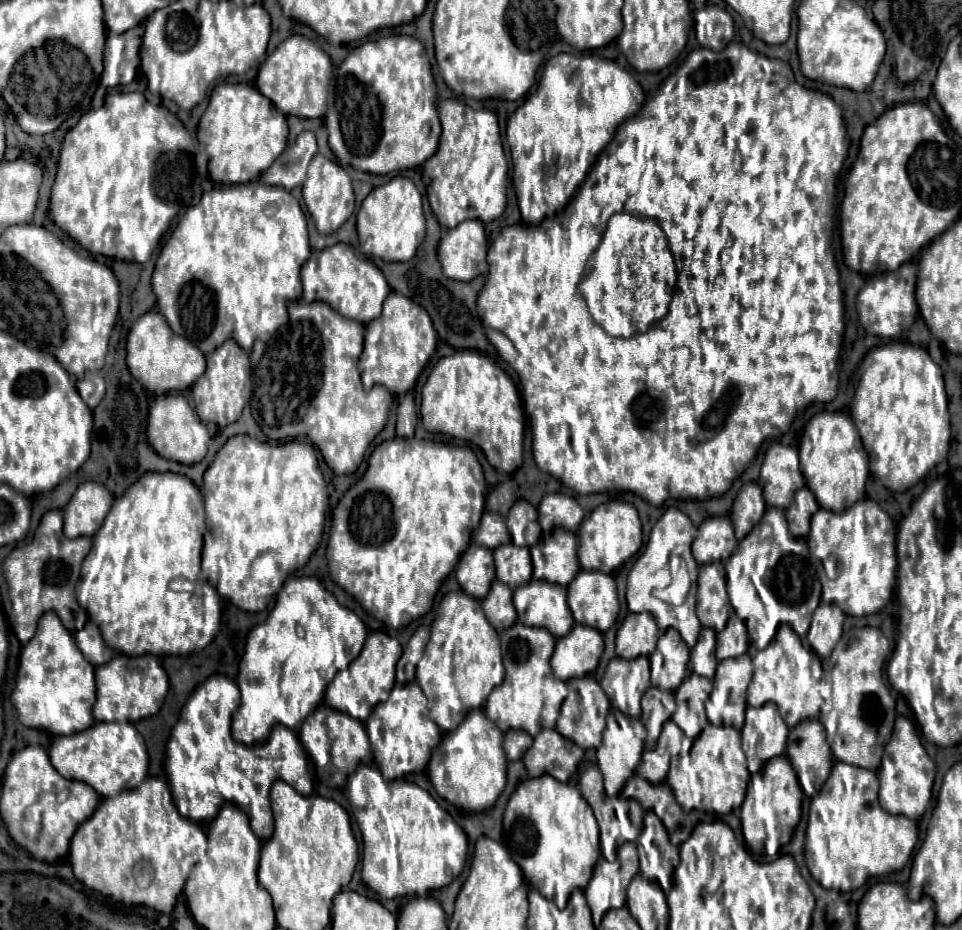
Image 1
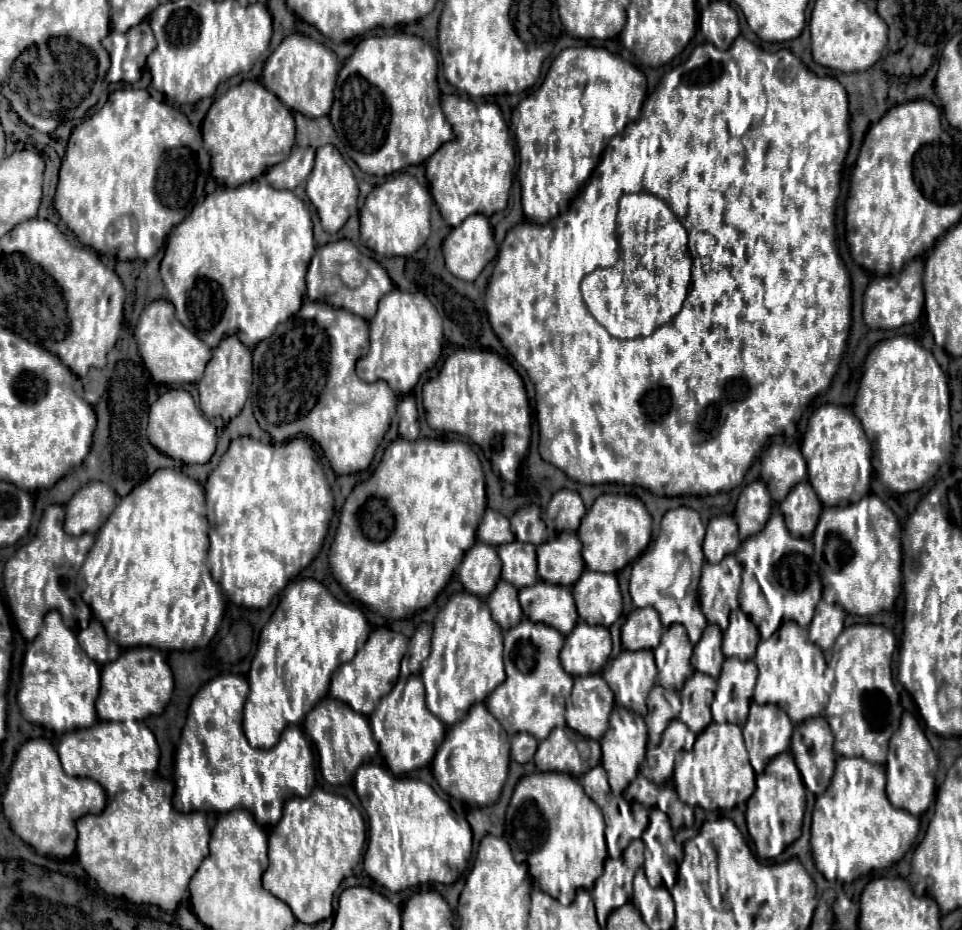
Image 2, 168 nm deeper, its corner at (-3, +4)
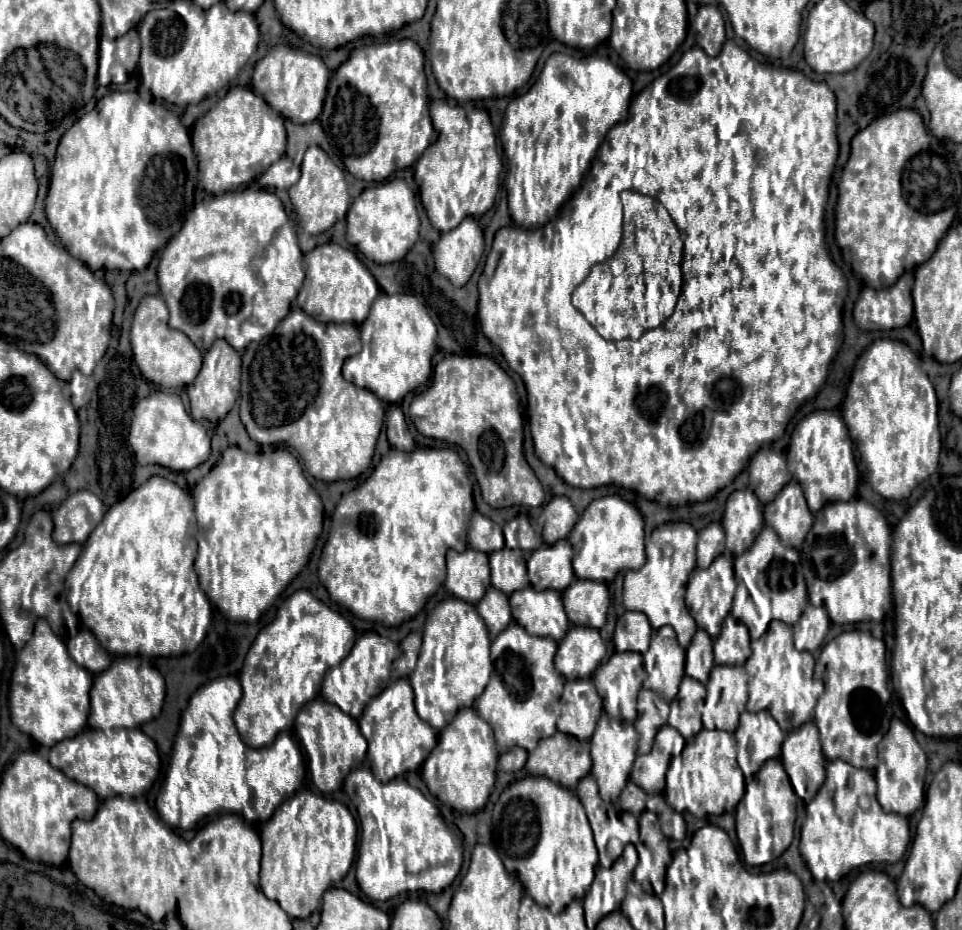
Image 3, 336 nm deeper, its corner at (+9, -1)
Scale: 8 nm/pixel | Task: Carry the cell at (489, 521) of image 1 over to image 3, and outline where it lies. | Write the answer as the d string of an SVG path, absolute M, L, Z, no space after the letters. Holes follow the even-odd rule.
M475 511L471 517L471 525L469 525L469 547L483 551L483 553L503 549L505 539L503 539L501 527L493 523L489 517Z

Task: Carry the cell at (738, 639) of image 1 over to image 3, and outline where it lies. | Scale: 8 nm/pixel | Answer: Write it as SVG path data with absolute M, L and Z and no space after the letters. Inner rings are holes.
M727 615L721 635L713 643L713 651L717 665L745 665L751 655L747 627L733 615Z

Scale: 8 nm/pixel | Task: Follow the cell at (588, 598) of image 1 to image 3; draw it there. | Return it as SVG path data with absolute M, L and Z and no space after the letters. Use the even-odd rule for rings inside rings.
M577 579L563 591L563 603L573 625L599 629L607 619L611 601L605 583Z

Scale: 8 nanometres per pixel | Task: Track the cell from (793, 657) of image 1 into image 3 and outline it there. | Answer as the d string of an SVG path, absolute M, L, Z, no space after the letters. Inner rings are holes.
M771 621L765 635L751 643L751 657L747 659L747 673L749 673L749 701L747 711L761 711L767 709L783 727L783 731L791 731L801 727L809 719L813 719L813 709L817 699L813 697L811 689L805 687L803 669L801 669L801 653L793 647L791 627L783 621Z

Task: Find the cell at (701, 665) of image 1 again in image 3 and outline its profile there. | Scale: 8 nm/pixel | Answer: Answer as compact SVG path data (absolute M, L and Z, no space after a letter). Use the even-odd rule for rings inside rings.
M699 629L691 645L687 647L685 673L701 683L707 683L713 665L715 665L713 663L713 639L705 631Z

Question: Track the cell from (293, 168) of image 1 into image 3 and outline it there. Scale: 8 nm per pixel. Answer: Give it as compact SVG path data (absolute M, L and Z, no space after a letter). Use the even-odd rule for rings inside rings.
M281 157L277 163L273 163L257 181L263 187L271 187L271 189L289 189L291 185L295 185L299 179L299 167L295 167L295 163L289 157Z

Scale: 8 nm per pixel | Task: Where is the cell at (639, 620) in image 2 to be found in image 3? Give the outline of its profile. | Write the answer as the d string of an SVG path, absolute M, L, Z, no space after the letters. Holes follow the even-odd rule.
M625 611L617 619L613 637L617 651L645 653L649 649L649 637L651 637L651 625L647 615L639 611Z

